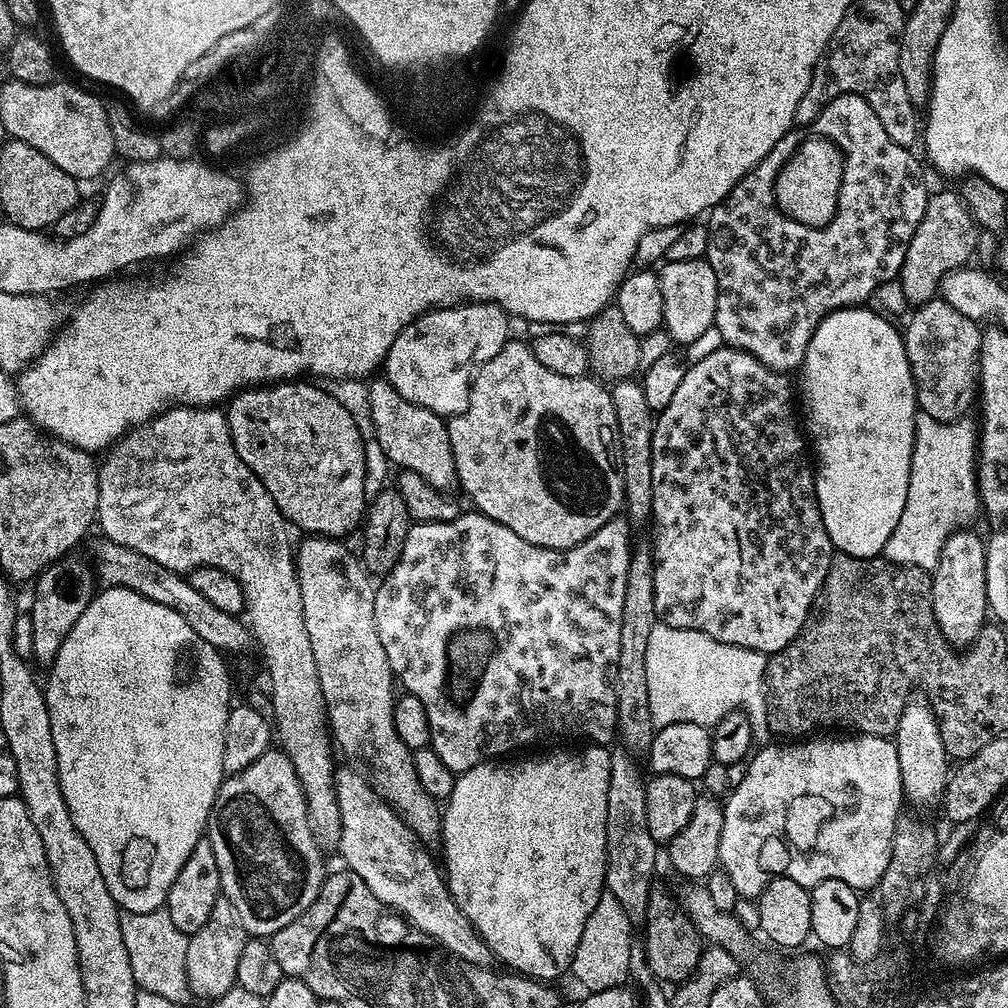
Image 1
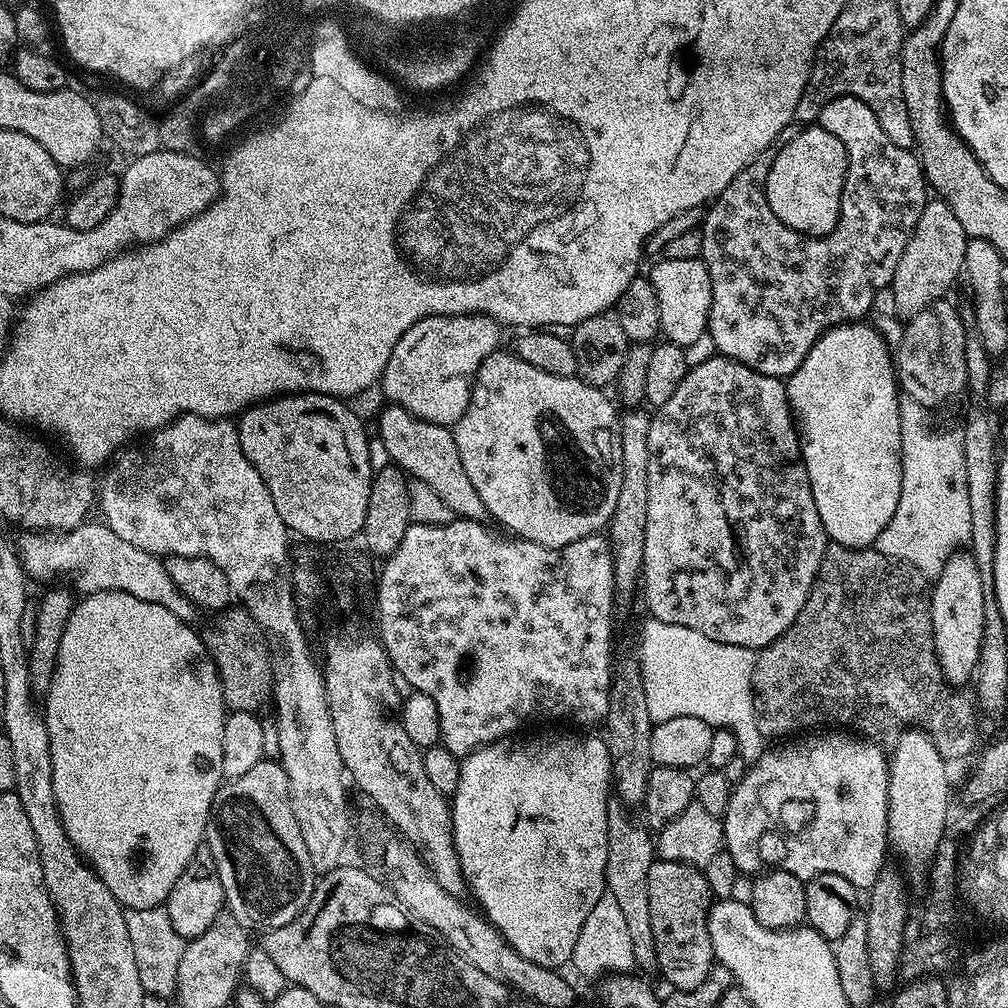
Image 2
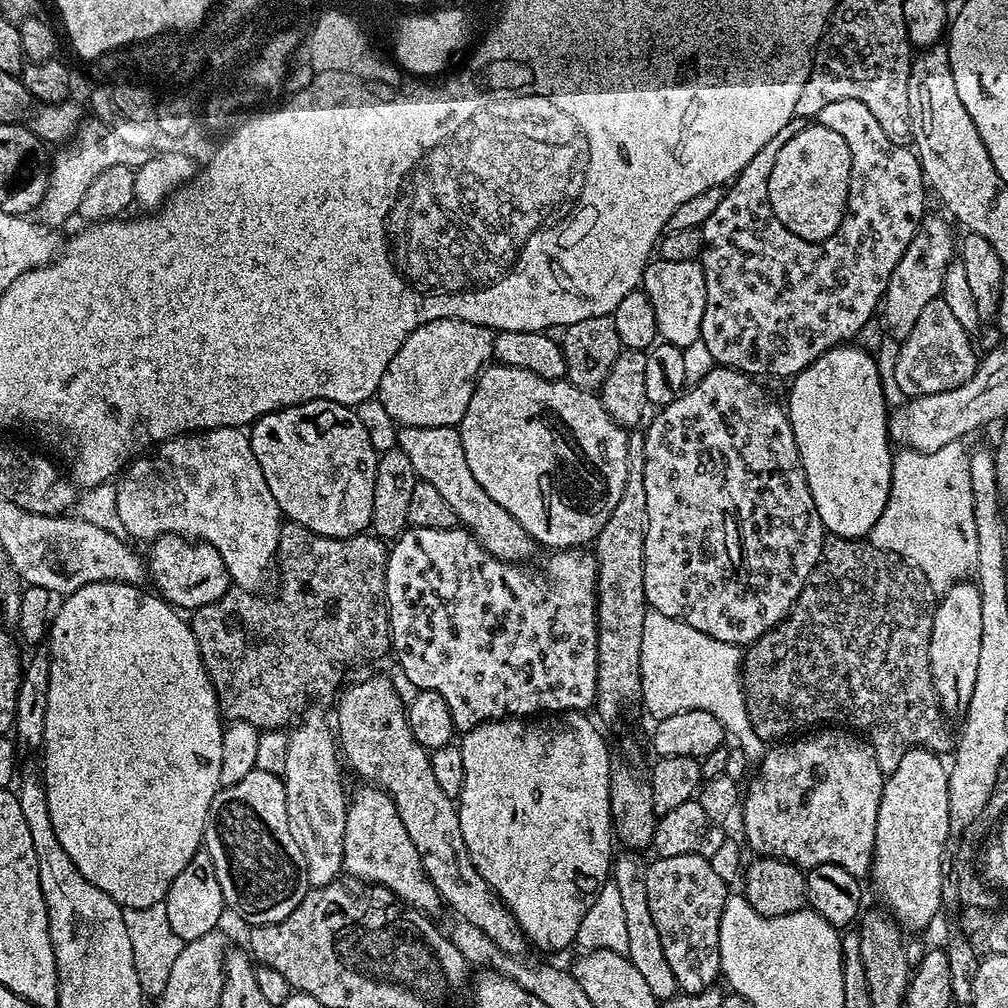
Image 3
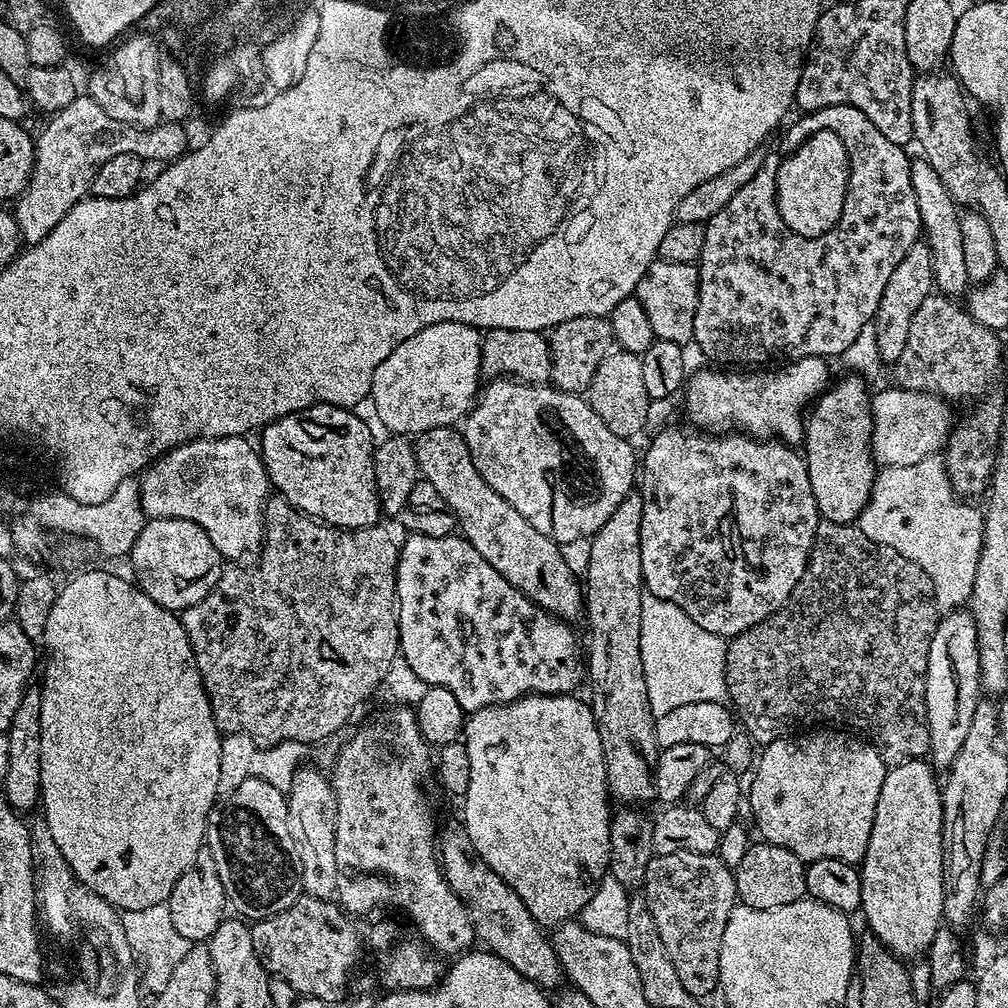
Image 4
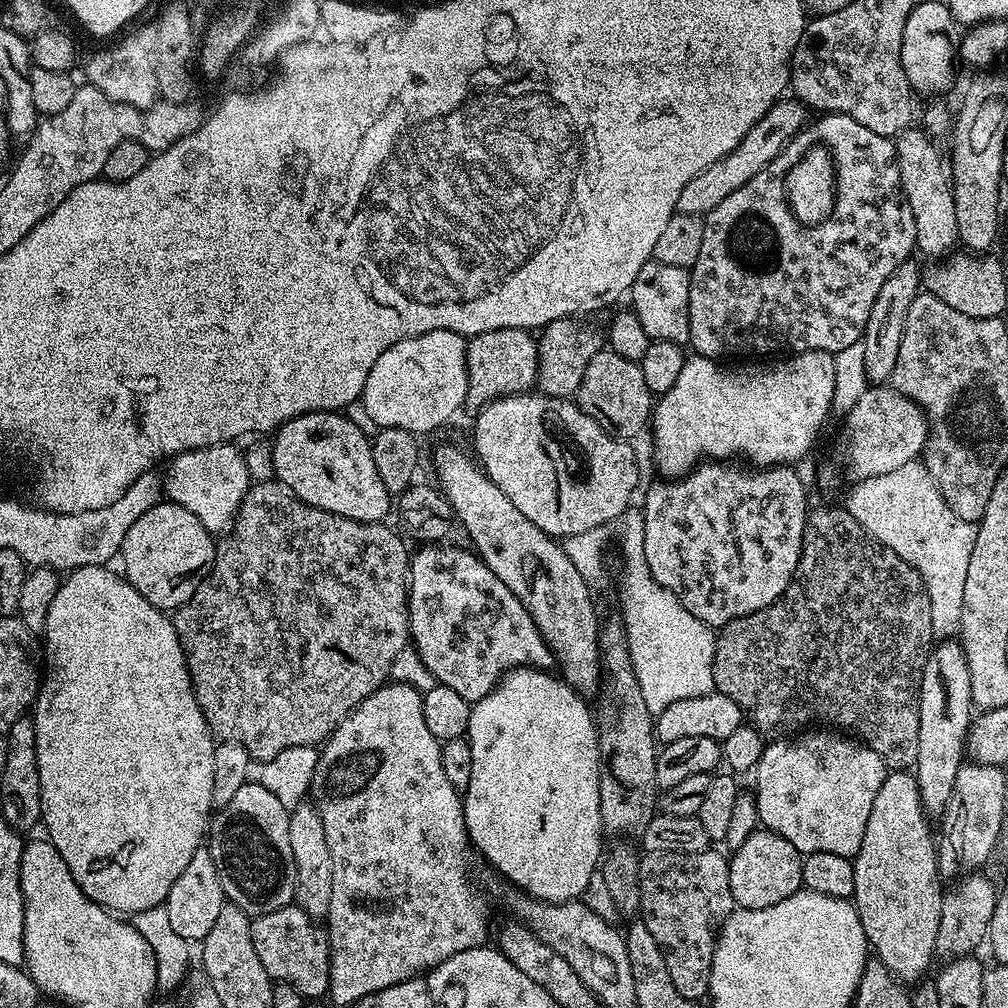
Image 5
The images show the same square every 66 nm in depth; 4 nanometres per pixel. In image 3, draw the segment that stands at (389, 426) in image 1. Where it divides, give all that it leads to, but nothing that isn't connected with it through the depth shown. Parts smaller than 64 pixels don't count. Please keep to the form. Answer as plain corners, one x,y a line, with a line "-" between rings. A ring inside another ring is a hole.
401,427
399,431
398,447
406,454
406,458
410,458
410,463
414,465
417,477
430,482
430,486
434,486
434,490
438,490
438,494
442,494
442,498
449,504
450,510
454,510
457,521
471,532
472,537
490,555
499,560
504,560
507,564
523,565
524,560
530,559
538,551
536,541
532,539
530,534
526,534
526,530
522,530
522,526
518,524
518,518
514,518
506,510
502,510
502,506
498,506
498,502
494,502
494,498
490,498
490,494
486,494
486,490
482,490
482,486
478,486
478,482
474,479
474,474
470,471
470,466
466,462
466,450
462,450
462,438
455,427

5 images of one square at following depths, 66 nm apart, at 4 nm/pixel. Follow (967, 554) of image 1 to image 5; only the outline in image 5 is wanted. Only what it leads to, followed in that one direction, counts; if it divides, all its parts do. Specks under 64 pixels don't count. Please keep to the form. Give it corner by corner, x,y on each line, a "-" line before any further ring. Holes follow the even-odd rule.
956,638
946,641
945,644
938,644
929,651
928,661
920,679
918,758
914,765
922,806
929,814
943,813
944,807
950,802
954,780
966,760
966,743
974,719
970,670
964,647

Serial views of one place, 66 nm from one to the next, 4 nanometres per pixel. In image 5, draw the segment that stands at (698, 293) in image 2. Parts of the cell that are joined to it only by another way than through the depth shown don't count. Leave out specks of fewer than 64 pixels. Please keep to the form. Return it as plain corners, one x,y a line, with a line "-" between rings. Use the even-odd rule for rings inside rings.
651,259
638,270
630,289
632,296
631,311
636,313
638,322
642,322
649,341
661,340
684,346
690,338
690,276
685,269
678,266
666,266

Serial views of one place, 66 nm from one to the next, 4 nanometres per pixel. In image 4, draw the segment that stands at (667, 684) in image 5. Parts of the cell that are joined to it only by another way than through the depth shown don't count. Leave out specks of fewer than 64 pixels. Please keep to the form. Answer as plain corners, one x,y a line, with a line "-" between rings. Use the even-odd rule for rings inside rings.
645,595
642,602
642,638
640,639
640,649
642,650
642,670
646,678
646,694
650,698
650,710
653,717
662,714
670,714
670,710
675,710
678,706
687,706
690,702
724,702
729,699
728,687
726,686
726,654
728,653
728,640
718,634
710,634
710,630
702,630
686,610
674,606
674,602
666,602
657,596

